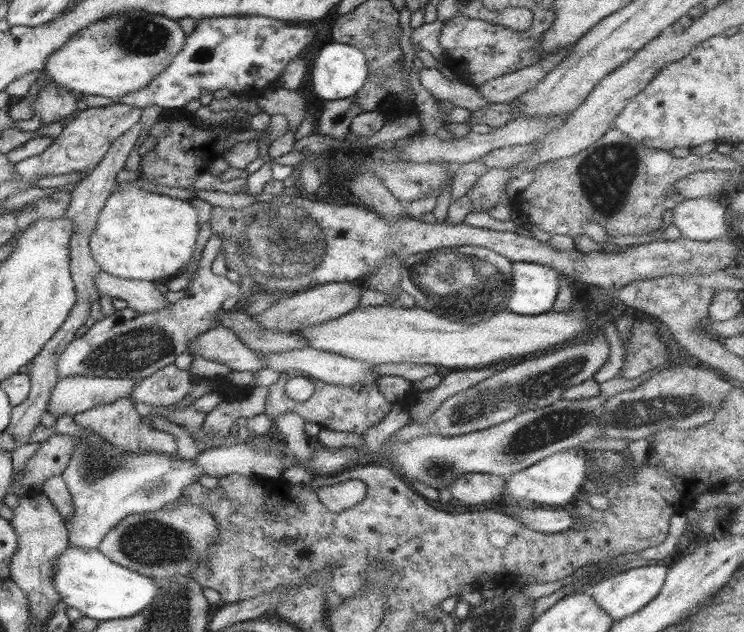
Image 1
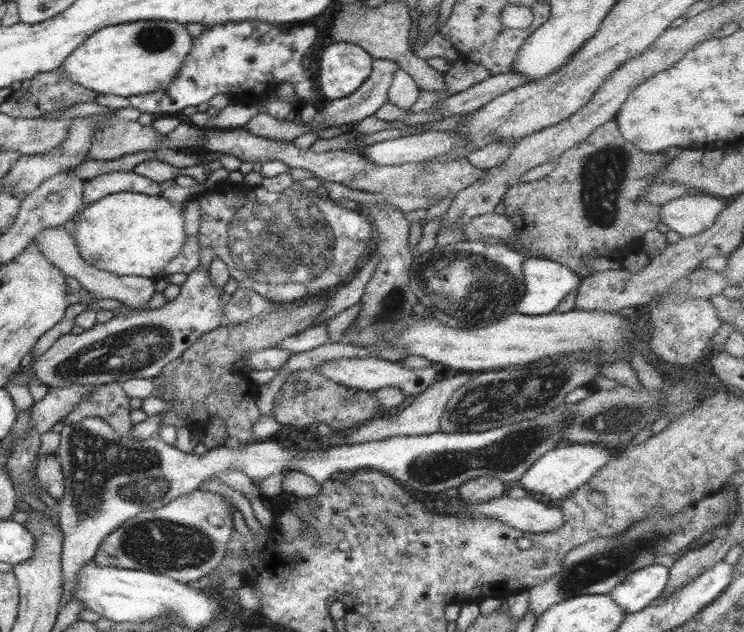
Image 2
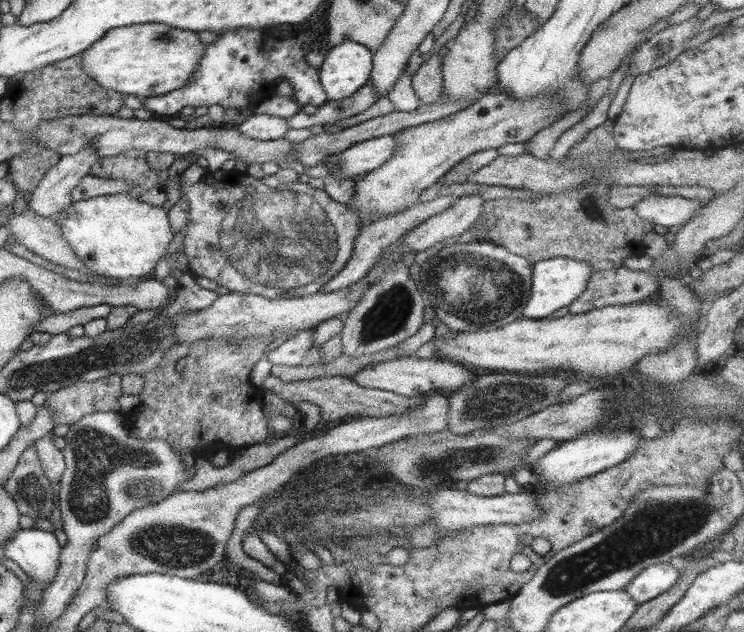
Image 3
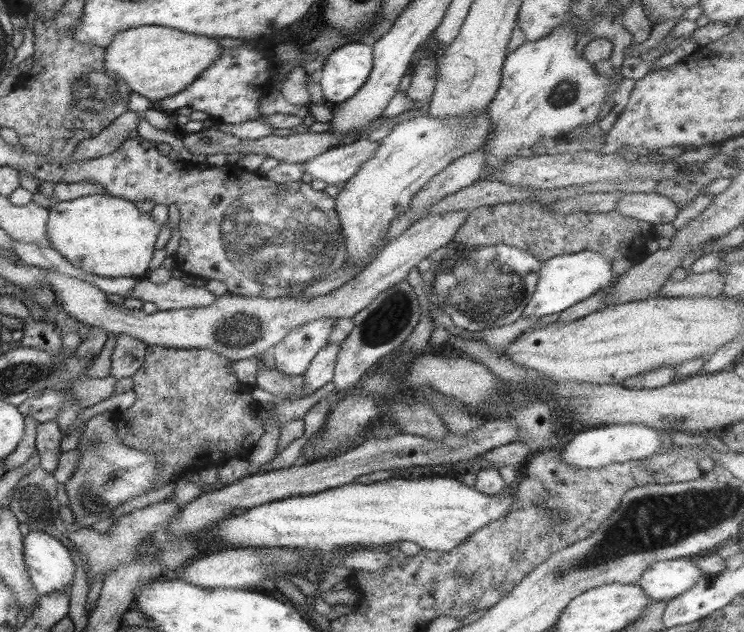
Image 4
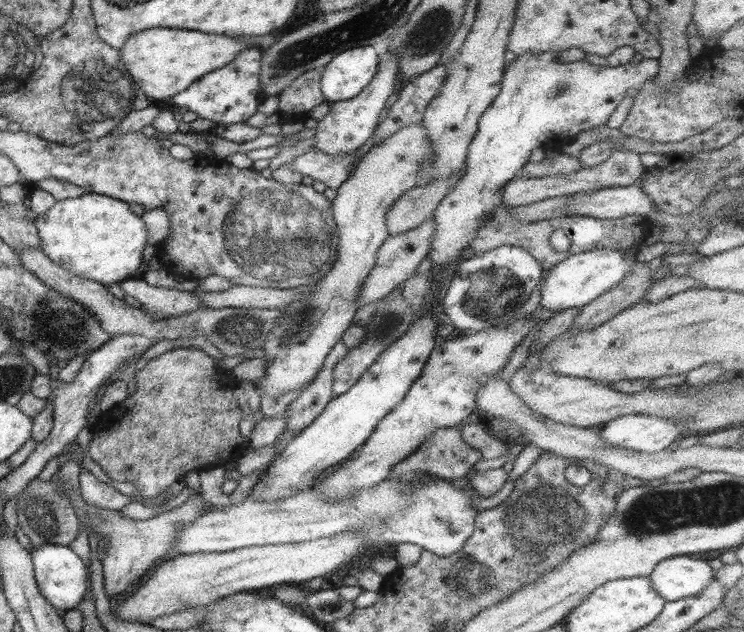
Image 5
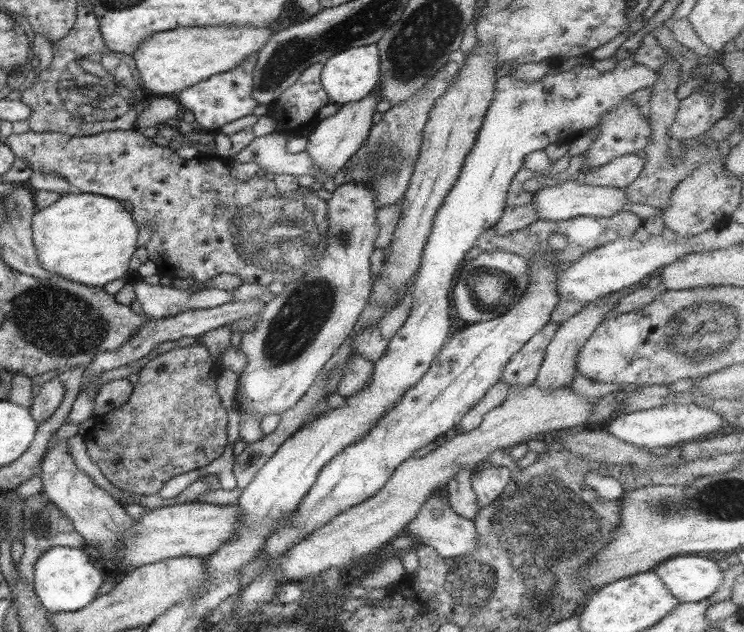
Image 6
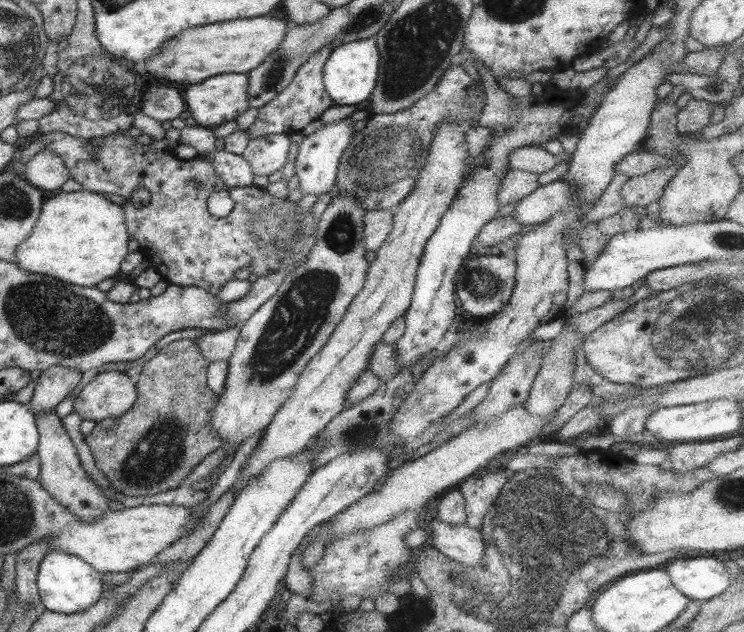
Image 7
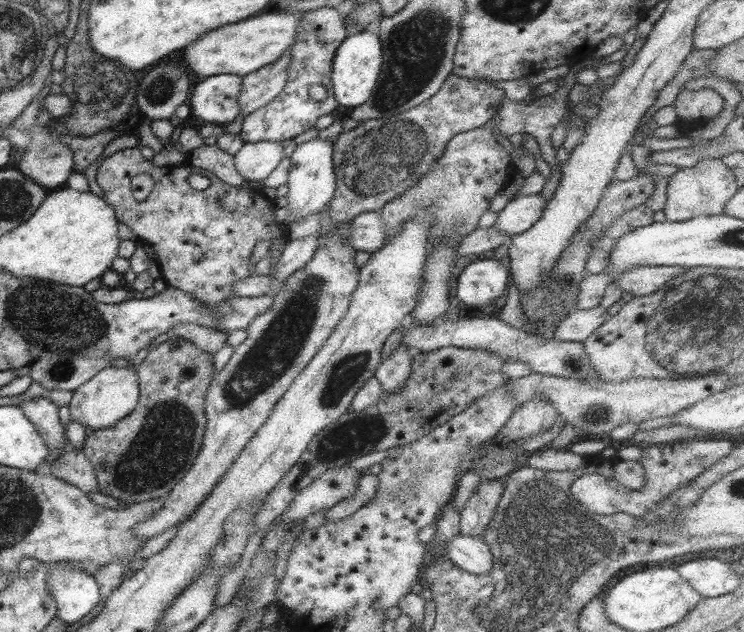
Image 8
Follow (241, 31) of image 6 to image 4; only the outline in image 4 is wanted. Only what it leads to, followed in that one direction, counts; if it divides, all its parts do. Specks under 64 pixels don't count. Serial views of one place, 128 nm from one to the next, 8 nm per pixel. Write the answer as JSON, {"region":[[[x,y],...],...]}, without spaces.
{"region":[[[153,25],[118,32],[104,49],[105,70],[118,75],[133,93],[152,101],[182,92],[222,54],[222,46],[214,38]]]}

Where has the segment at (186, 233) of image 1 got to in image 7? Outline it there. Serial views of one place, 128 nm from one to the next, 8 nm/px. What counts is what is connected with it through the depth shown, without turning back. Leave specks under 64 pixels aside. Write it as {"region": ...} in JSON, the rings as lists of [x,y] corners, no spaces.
{"region":[[[88,190],[48,194],[41,214],[28,238],[16,247],[18,268],[52,276],[81,287],[96,287],[106,278],[114,278],[129,253],[130,242],[124,208],[102,195]]]}

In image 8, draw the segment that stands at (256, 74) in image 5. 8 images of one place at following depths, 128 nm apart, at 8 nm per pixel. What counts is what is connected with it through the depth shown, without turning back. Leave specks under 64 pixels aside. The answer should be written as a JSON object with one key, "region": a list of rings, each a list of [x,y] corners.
{"region":[[[218,74],[198,80],[189,96],[190,112],[208,123],[223,125],[234,121],[240,113],[238,95],[241,76]]]}

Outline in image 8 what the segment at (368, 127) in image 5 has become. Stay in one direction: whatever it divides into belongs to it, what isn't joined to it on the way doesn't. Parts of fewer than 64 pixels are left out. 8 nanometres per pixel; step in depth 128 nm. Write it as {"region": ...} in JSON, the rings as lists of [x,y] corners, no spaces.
{"region":[[[315,138],[301,143],[295,148],[290,158],[291,167],[288,174],[288,198],[286,208],[294,214],[293,222],[298,222],[310,214],[320,212],[328,204],[336,192],[336,174],[334,172],[333,153],[334,143]]]}

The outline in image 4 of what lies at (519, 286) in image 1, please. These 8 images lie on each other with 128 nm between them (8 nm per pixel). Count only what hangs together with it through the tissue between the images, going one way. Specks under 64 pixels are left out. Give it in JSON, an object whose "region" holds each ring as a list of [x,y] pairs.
{"region":[[[598,251],[564,253],[553,256],[542,263],[537,286],[533,297],[526,305],[523,316],[537,318],[546,314],[558,314],[586,298],[590,298],[600,288],[608,286],[616,273],[612,271],[611,262]]]}

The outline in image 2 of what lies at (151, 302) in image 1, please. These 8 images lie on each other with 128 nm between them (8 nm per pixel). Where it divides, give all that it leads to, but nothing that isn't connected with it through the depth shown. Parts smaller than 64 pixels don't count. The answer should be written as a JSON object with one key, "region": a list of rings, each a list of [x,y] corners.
{"region":[[[64,226],[58,227],[44,227],[42,231],[35,236],[44,258],[48,262],[52,262],[56,268],[60,268],[66,276],[76,278],[82,287],[90,293],[94,293],[95,298],[107,298],[120,301],[122,304],[136,308],[144,308],[144,305],[154,296],[155,283],[154,280],[148,277],[139,276],[118,276],[117,274],[98,269],[91,264],[88,264],[79,253],[77,244],[74,239],[70,237],[70,233],[66,233]]]}

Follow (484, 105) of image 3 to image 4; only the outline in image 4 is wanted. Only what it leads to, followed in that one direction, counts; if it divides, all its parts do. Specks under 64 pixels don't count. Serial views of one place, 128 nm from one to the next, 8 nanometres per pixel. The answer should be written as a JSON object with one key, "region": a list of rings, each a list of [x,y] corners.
{"region":[[[484,108],[480,116],[472,112],[448,119],[426,113],[394,125],[392,132],[380,141],[380,147],[373,156],[342,185],[340,193],[334,198],[348,248],[347,264],[362,266],[368,262],[374,250],[382,244],[382,238],[388,234],[390,222],[410,208],[416,192],[454,160],[480,151],[486,145],[490,131],[488,108]]]}

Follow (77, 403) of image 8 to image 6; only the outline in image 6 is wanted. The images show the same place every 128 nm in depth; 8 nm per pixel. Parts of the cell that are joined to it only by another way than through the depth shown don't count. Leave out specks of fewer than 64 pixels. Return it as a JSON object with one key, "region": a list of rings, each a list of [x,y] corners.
{"region":[[[120,378],[102,384],[93,396],[95,416],[107,414],[111,410],[122,407],[132,394],[133,385],[127,378]]]}

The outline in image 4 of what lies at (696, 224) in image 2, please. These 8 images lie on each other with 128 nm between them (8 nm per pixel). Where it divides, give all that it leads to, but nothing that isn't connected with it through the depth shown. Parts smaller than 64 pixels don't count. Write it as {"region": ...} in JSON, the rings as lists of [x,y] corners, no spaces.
{"region":[[[620,191],[617,208],[624,216],[636,218],[645,223],[670,224],[680,208],[670,198],[653,193],[624,193]]]}

